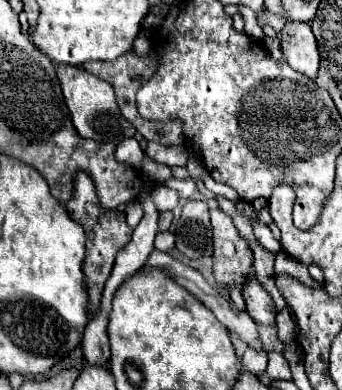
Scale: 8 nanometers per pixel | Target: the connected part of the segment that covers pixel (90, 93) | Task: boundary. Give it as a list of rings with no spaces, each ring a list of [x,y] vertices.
[[[56,66],[56,74],[62,86],[62,92],[66,94],[66,106],[70,110],[70,118],[74,122],[74,128],[82,138],[92,138],[96,142],[110,142],[110,144],[120,144],[126,138],[132,138],[136,130],[124,120],[116,106],[116,96],[114,90],[108,82],[96,78],[94,74],[88,74],[84,68],[74,68],[74,66]]]

